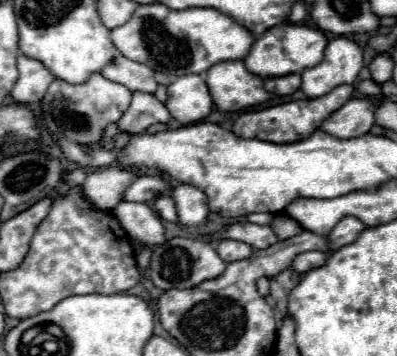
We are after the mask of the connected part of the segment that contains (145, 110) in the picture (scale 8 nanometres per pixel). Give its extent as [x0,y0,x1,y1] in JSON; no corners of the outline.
[118,91,170,133]

